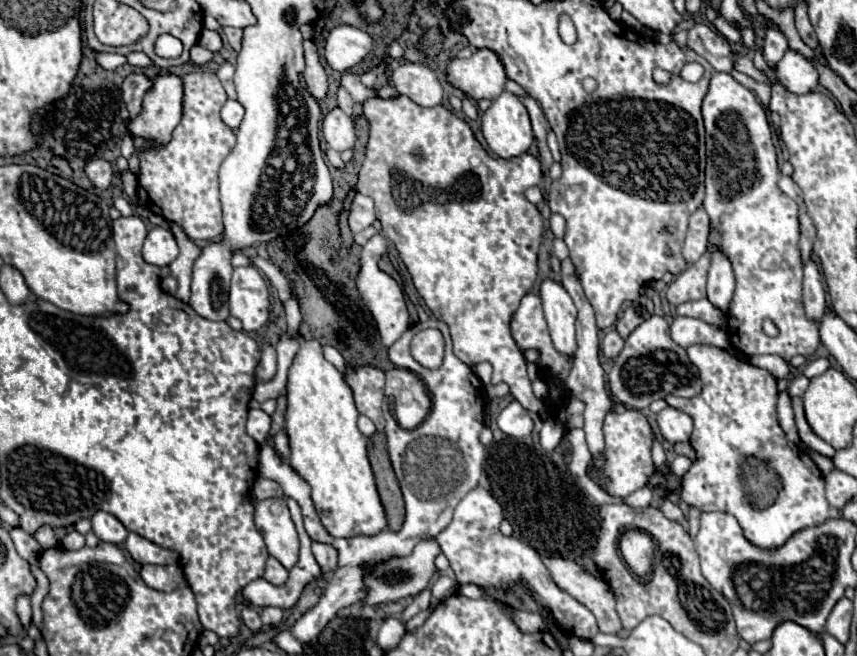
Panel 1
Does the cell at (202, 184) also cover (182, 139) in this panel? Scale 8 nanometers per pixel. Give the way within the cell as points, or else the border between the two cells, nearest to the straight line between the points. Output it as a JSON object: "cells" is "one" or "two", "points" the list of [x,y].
{"cells":"one","points":[[189,161]]}

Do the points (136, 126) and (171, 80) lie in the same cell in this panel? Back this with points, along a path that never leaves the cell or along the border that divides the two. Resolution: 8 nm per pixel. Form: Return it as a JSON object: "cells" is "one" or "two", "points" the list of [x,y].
{"cells":"one","points":[[143,128],[160,91]]}

